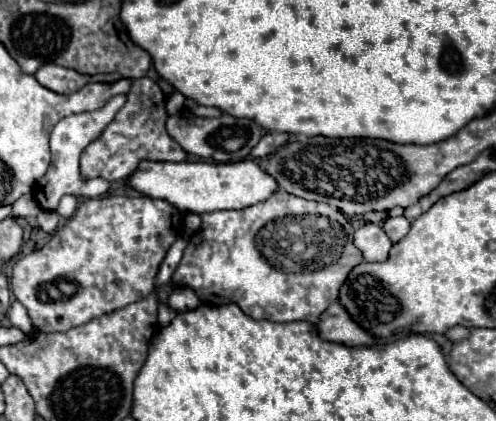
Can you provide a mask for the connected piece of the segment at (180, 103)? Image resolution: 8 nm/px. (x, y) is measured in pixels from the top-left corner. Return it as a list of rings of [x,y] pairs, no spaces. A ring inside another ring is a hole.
[[[174,91],[166,102],[168,116],[174,115],[183,108],[186,98],[179,92]]]

